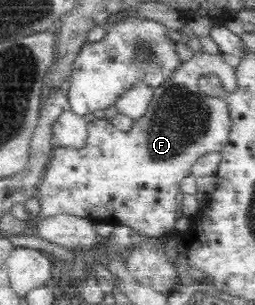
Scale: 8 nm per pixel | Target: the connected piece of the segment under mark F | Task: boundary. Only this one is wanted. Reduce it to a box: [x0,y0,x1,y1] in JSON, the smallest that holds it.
[35,52,236,237]

